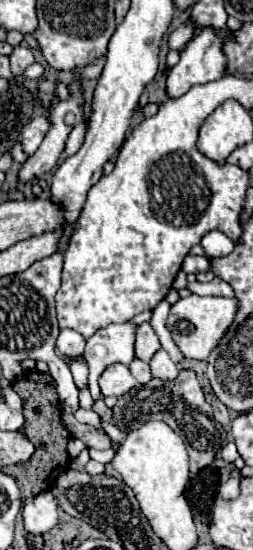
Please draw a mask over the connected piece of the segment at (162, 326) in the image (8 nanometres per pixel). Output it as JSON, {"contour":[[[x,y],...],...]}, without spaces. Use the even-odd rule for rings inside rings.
{"contour":[[[162,300],[162,302],[152,310],[152,320],[150,320],[150,324],[152,324],[152,328],[156,330],[162,348],[170,354],[170,358],[172,358],[174,362],[180,362],[184,356],[182,356],[182,352],[178,350],[178,346],[172,342],[170,330],[166,328],[166,316],[168,316],[168,312],[170,312],[170,304],[168,304],[168,300]]]}

